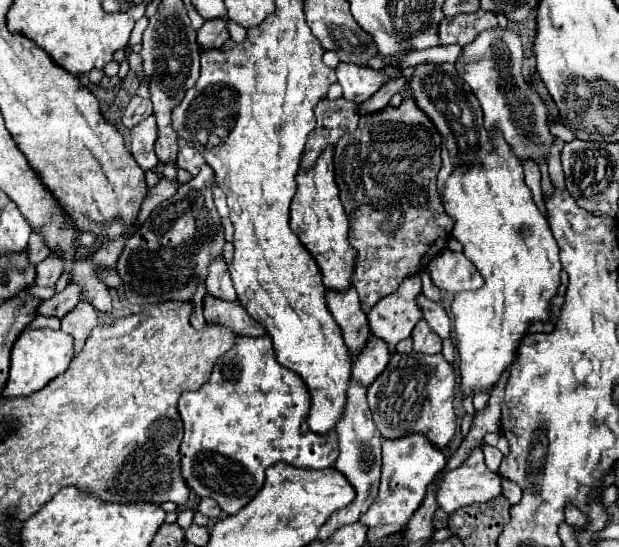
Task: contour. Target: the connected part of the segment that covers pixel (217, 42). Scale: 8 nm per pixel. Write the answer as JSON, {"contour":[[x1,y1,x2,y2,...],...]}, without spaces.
{"contour":[[225,19,205,21,203,27,197,31,197,41,201,43,201,47,205,51,221,47,227,39,229,39,229,29,227,29,227,21]]}

